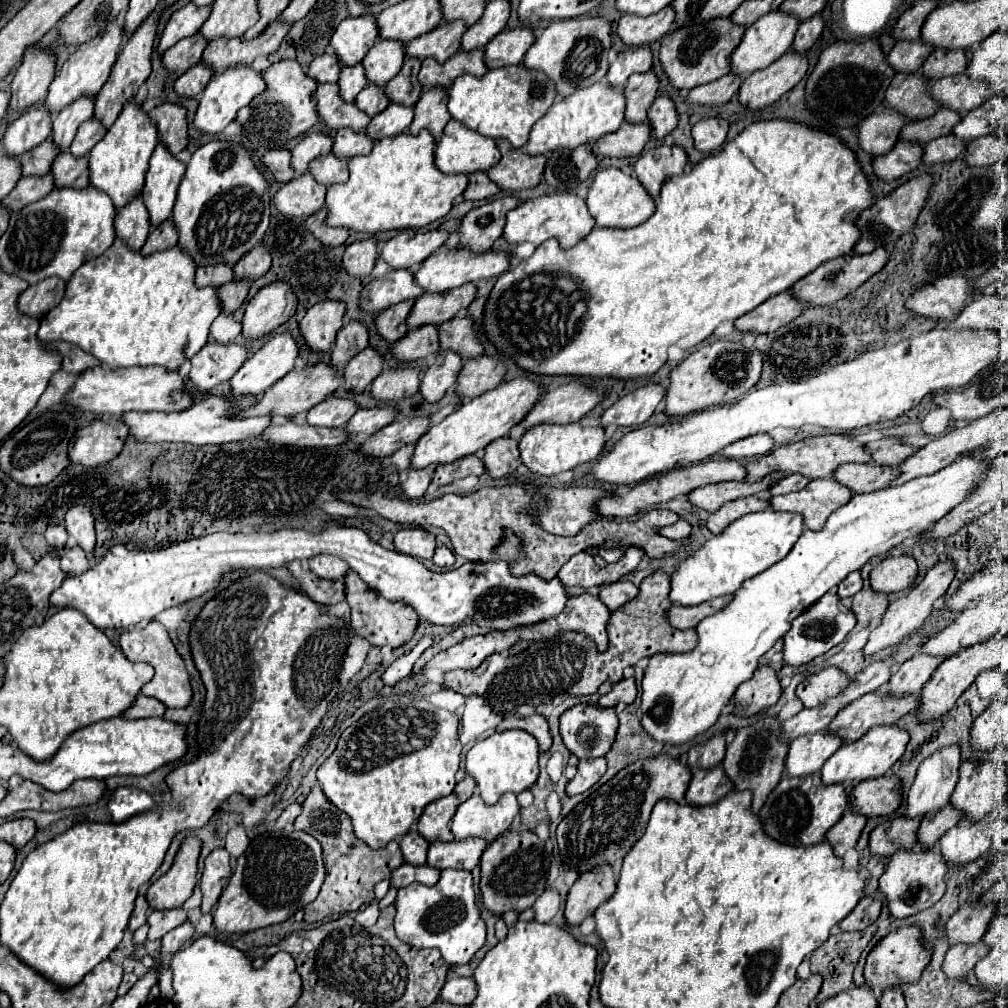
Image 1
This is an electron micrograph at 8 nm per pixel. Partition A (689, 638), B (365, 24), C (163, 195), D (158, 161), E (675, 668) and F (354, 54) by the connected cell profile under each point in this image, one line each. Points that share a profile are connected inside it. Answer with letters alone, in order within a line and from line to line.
A
B F
C D
E

